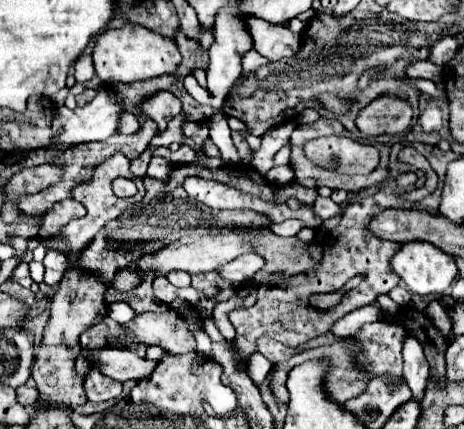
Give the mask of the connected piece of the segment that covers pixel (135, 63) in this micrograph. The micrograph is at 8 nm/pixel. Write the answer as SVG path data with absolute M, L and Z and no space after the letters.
M127 23L121 29L107 29L105 33L101 33L95 41L91 57L93 57L95 77L105 85L145 81L145 79L153 79L165 73L173 73L181 61L175 41L135 23Z

